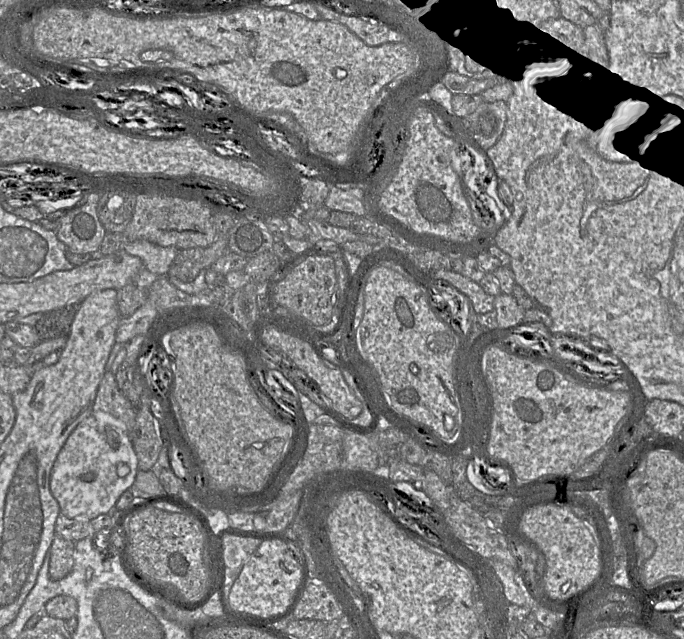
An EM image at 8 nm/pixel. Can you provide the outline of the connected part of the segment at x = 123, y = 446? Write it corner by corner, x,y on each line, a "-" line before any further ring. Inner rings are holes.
91,414
71,432
61,448
50,474
49,487
60,512
69,518
93,519
110,513
121,494
129,489
138,471
138,458
125,424
117,420
115,427
105,432

